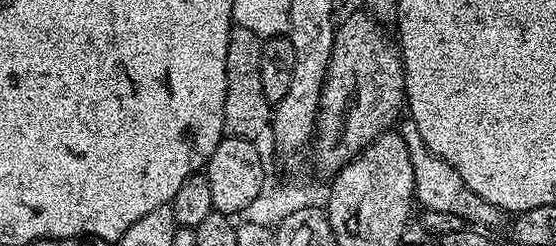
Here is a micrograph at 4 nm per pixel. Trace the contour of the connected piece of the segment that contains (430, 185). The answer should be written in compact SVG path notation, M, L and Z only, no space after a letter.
M403 122L400 133L408 145L408 157L412 157L414 198L419 208L439 210L440 213L456 213L457 216L466 219L467 224L478 229L490 229L486 227L497 225L498 218L500 218L498 208L492 206L488 201L484 201L484 197L472 193L472 189L468 189L468 185L464 185L460 173L456 173L456 169L452 169L452 165L448 165L448 161L436 157L436 153L432 153L432 149L428 149L428 145L424 145L424 137L420 137L414 123Z

